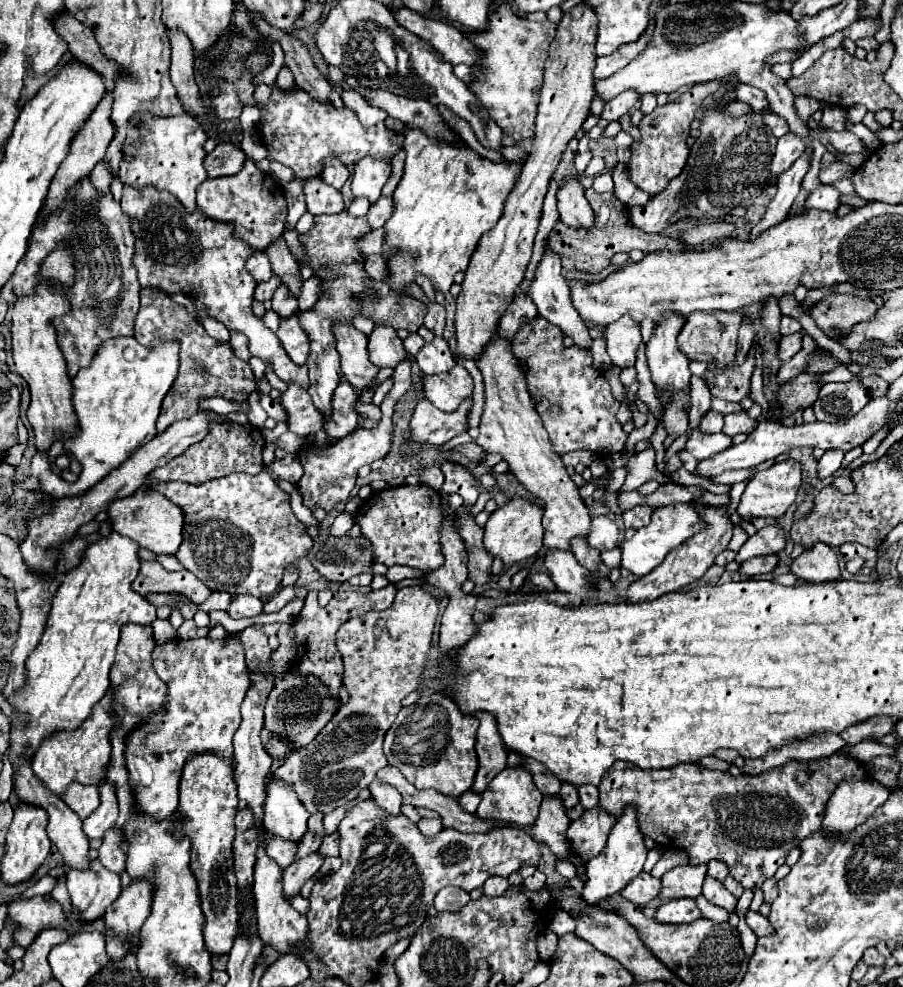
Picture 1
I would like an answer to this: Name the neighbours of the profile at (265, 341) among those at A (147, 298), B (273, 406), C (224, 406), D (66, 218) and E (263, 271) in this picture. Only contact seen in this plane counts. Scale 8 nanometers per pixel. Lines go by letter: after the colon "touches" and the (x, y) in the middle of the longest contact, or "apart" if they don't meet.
A: touches (158, 288)
B: apart
C: apart
D: touches (134, 243)
E: touches (247, 269)

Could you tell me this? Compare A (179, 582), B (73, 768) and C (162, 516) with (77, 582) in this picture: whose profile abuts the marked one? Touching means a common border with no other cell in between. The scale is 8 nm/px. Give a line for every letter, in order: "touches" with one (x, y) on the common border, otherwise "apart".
A: touches (133, 581)
B: touches (69, 730)
C: touches (127, 537)

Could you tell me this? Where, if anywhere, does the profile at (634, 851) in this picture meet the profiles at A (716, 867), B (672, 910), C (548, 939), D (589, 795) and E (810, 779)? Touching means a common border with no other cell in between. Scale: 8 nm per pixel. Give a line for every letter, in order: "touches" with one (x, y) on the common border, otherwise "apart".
A: apart
B: apart
C: apart
D: apart
E: touches (636, 816)

